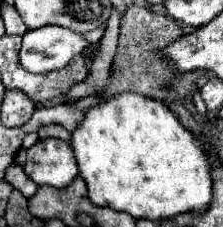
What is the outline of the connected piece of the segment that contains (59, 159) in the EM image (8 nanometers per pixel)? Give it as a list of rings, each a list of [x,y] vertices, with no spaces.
[[[41,138],[37,140],[29,150],[27,150],[27,162],[25,162],[25,174],[39,186],[47,184],[53,188],[65,188],[69,186],[69,182],[73,182],[79,176],[77,170],[77,160],[73,154],[71,144],[57,140],[57,138]]]

